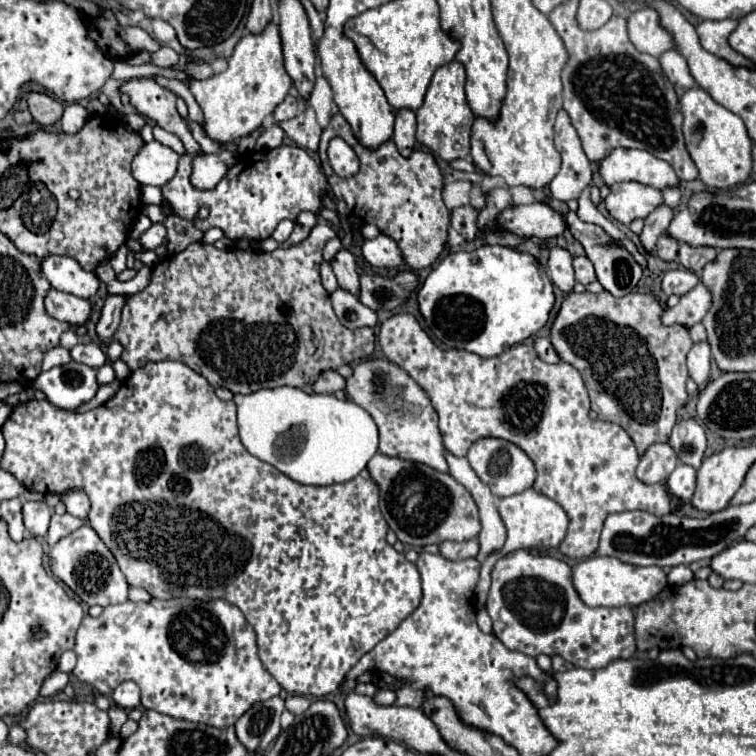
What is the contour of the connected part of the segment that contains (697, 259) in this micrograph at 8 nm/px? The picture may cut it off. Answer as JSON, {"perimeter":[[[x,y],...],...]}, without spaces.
{"perimeter":[[[679,243],[679,263],[693,271],[693,273],[701,273],[703,265],[713,261],[717,255],[717,251],[713,247],[691,247],[687,243]]]}

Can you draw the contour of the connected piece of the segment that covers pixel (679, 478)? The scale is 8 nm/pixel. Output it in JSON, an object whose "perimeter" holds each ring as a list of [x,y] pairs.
{"perimeter":[[[679,463],[665,481],[667,495],[677,497],[679,501],[689,501],[695,491],[695,479],[697,479],[697,471],[693,467],[685,467],[683,463]]]}

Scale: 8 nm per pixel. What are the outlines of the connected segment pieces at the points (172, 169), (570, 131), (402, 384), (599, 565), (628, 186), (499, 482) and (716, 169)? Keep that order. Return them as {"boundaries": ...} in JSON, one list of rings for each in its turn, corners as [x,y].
{"boundaries":[[[[159,141],[145,143],[133,159],[133,177],[143,185],[163,187],[177,173],[179,155]]],[[[561,109],[555,119],[555,149],[561,153],[561,169],[551,179],[551,195],[559,201],[579,199],[581,191],[591,185],[589,159],[577,139],[577,131],[569,123],[569,115]]],[[[389,359],[361,361],[353,375],[347,379],[347,395],[363,407],[379,429],[379,451],[389,457],[425,463],[437,471],[447,473],[445,447],[437,427],[437,413],[433,411],[425,391],[405,373],[401,367],[389,363]]],[[[593,555],[583,561],[579,561],[573,567],[573,585],[583,599],[585,605],[589,607],[637,607],[655,595],[659,595],[667,587],[667,575],[661,567],[637,567],[623,563],[615,557],[601,557]]],[[[633,181],[611,185],[611,193],[605,199],[607,211],[623,225],[629,225],[633,219],[645,219],[661,203],[663,195],[659,189]]],[[[483,437],[477,439],[467,453],[469,465],[473,467],[473,471],[477,473],[477,477],[487,483],[493,491],[493,495],[497,497],[507,497],[507,495],[515,495],[521,493],[529,487],[533,487],[535,483],[535,465],[533,461],[527,457],[527,453],[523,453],[517,445],[513,445],[511,441],[505,439],[497,439],[497,437]]],[[[691,87],[689,91],[685,91],[685,95],[679,101],[681,105],[681,113],[685,117],[683,121],[683,137],[685,137],[685,147],[699,171],[699,181],[711,189],[729,189],[735,187],[739,183],[745,183],[751,175],[751,167],[753,167],[753,159],[751,159],[751,149],[753,149],[753,141],[747,135],[747,127],[743,123],[743,119],[739,115],[735,115],[733,111],[725,109],[723,105],[719,105],[707,91],[703,91],[701,87]]]]}

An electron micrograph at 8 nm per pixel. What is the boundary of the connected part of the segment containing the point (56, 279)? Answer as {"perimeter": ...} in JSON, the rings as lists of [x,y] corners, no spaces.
{"perimeter":[[[51,255],[49,259],[41,261],[41,269],[43,269],[47,281],[63,293],[71,293],[75,297],[89,299],[99,289],[97,275],[81,269],[81,265],[75,259]]]}

